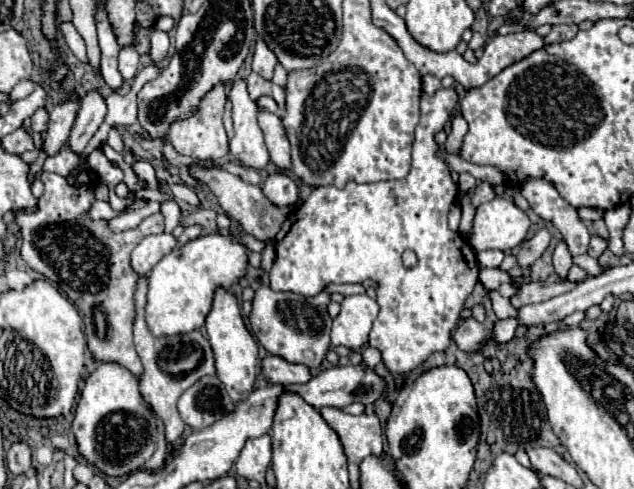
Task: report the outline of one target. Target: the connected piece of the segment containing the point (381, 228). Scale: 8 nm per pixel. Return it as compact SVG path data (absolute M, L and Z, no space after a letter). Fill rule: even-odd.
M440 88L434 94L422 92L420 98L420 124L416 128L412 168L406 178L396 182L358 184L350 180L344 188L322 186L314 188L304 200L300 210L292 214L292 222L284 236L276 242L276 260L270 270L270 288L284 292L298 292L302 296L316 296L328 282L336 284L362 283L365 278L376 282L376 296L380 304L380 318L376 318L370 330L370 346L378 348L386 370L394 376L396 388L404 382L406 374L422 364L434 352L444 352L452 342L452 332L460 322L460 312L466 298L472 294L478 282L476 252L458 232L448 228L448 210L458 196L458 186L450 176L450 168L444 158L438 156L438 144L434 136L444 130L458 106L458 94L454 88ZM404 250L414 250L418 264L406 268L402 264Z

